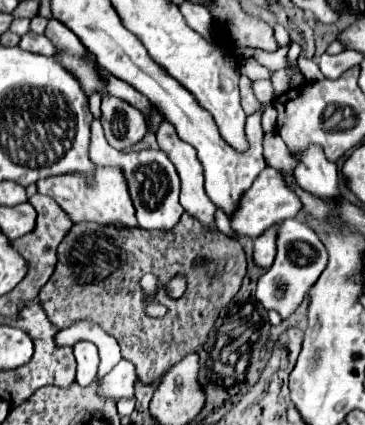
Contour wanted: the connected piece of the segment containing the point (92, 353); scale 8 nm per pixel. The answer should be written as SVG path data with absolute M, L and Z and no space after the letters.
M78 342L78 344L74 344L74 356L76 356L76 362L78 362L76 382L82 388L86 388L98 376L98 364L100 364L98 348L92 342Z

